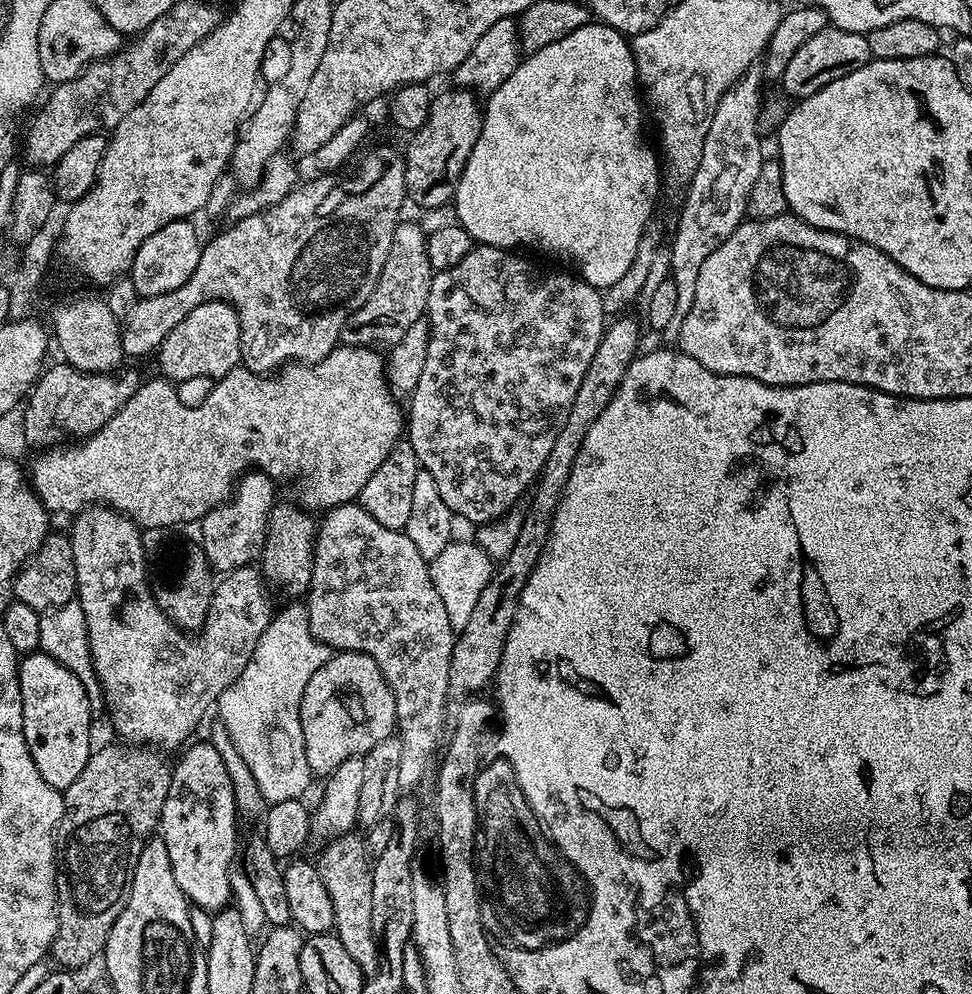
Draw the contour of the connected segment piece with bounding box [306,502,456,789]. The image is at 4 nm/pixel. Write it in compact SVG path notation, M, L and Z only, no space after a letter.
M356 502L329 508L323 516L316 529L316 543L312 545L312 577L306 593L309 630L331 650L364 652L374 658L378 670L382 670L382 678L386 678L394 694L396 732L402 742L398 778L405 789L420 788L435 777L438 753L446 736L444 711L450 708L450 654L456 644L449 615L438 590L432 585L429 561L418 554L405 532L390 530L382 526L382 522L374 522L368 511Z

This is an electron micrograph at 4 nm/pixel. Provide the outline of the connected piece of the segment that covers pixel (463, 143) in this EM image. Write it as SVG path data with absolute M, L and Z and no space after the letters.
M452 86L449 92L436 92L432 97L432 105L428 111L426 122L411 133L408 152L403 153L407 199L417 204L420 210L440 207L449 203L456 195L456 187L460 181L462 170L470 158L470 150L474 150L474 142L478 142L478 134L482 130L481 105L476 105L477 97L469 89Z

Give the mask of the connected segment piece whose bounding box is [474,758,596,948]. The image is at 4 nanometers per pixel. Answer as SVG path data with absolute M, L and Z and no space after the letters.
M497 758L492 765L481 767L474 782L474 802L476 803L476 874L481 889L496 903L500 911L500 924L512 935L516 948L547 948L553 944L556 948L564 948L564 944L572 944L584 928L588 928L588 920L592 920L592 908L596 908L596 888L592 888L592 880L587 874L576 871L576 867L552 843L544 825L530 810L526 802L526 794L522 794L522 786L518 786L518 778L514 778L514 770L510 762Z

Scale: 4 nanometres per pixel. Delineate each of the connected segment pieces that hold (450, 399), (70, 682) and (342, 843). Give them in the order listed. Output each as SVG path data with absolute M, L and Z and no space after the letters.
M481 244L473 247L472 252L466 254L462 262L458 262L458 266L433 275L426 309L426 363L422 366L422 378L418 378L418 386L414 386L406 404L406 439L414 450L416 461L420 463L423 471L430 474L430 478L434 478L438 494L442 502L450 506L453 517L460 519L461 516L462 519L469 520L472 526L491 524L513 511L519 505L516 503L519 502L520 495L522 500L525 493L535 485L536 477L539 476L546 457L550 455L550 449L554 447L554 441L558 438L558 430L566 426L574 394L578 394L578 386L582 386L582 378L586 378L586 370L594 358L594 350L598 350L598 342L602 342L606 327L601 289L590 286L575 274L569 274L567 271L551 272L548 268L539 268L534 261L527 260L524 256L516 255L520 254L506 248Z
M39 650L29 652L19 661L20 693L22 694L22 726L26 746L38 766L38 774L50 782L50 786L65 789L82 774L89 756L94 751L92 744L92 720L90 702L82 682L59 664Z
M356 834L333 838L318 853L315 866L320 872L322 886L326 886L326 894L330 894L330 902L334 902L332 926L335 936L342 942L342 946L346 946L350 958L358 962L365 977L373 976L380 968L380 944L374 938L374 922L370 915L372 866L367 846Z

